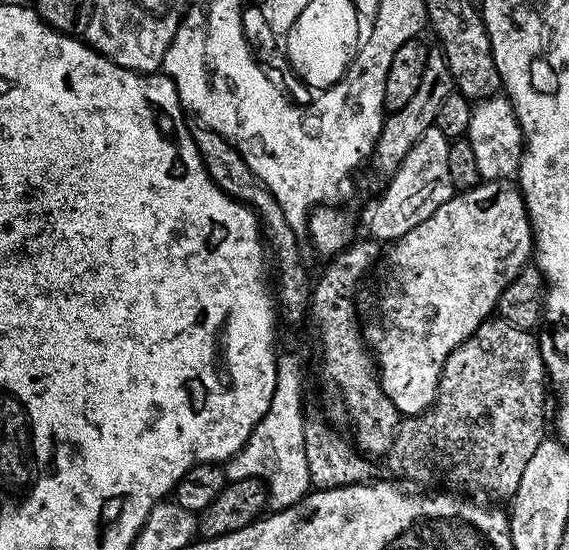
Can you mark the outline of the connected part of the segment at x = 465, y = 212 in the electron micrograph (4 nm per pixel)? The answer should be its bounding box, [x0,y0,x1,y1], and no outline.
[362,180,533,417]

